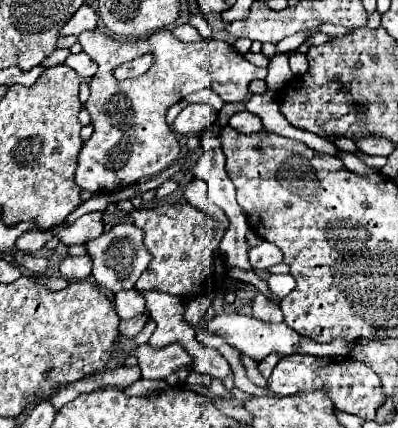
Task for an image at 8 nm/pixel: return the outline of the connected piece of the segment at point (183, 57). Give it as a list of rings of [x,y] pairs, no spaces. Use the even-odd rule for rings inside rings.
[[[97,29],[78,36],[84,52],[98,64],[98,73],[90,81],[90,99],[86,101],[94,135],[84,143],[76,169],[76,185],[92,193],[128,187],[144,177],[158,175],[178,159],[180,147],[164,117],[180,99],[192,91],[210,87],[226,103],[238,103],[248,97],[250,81],[266,79],[268,75],[264,67],[248,63],[224,41],[202,39],[198,43],[182,43],[168,29],[160,29],[138,41],[118,41]],[[142,53],[154,57],[152,67],[138,79],[118,81],[114,69]]]

